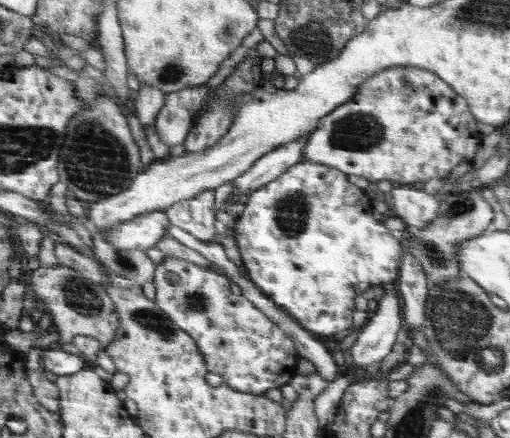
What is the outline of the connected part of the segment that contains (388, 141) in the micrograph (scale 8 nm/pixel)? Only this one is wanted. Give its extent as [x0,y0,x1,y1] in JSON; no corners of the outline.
[303,66,482,186]

